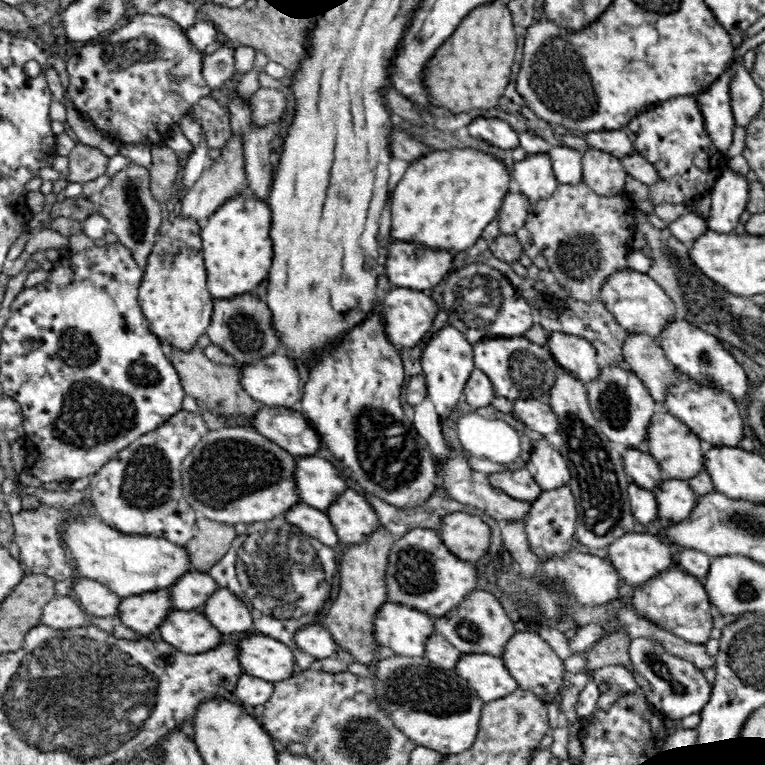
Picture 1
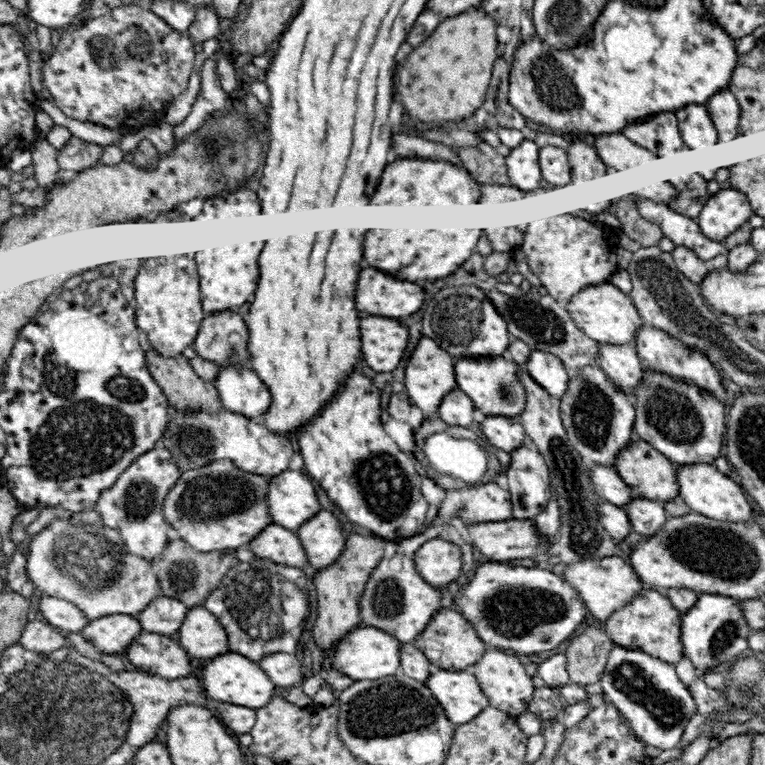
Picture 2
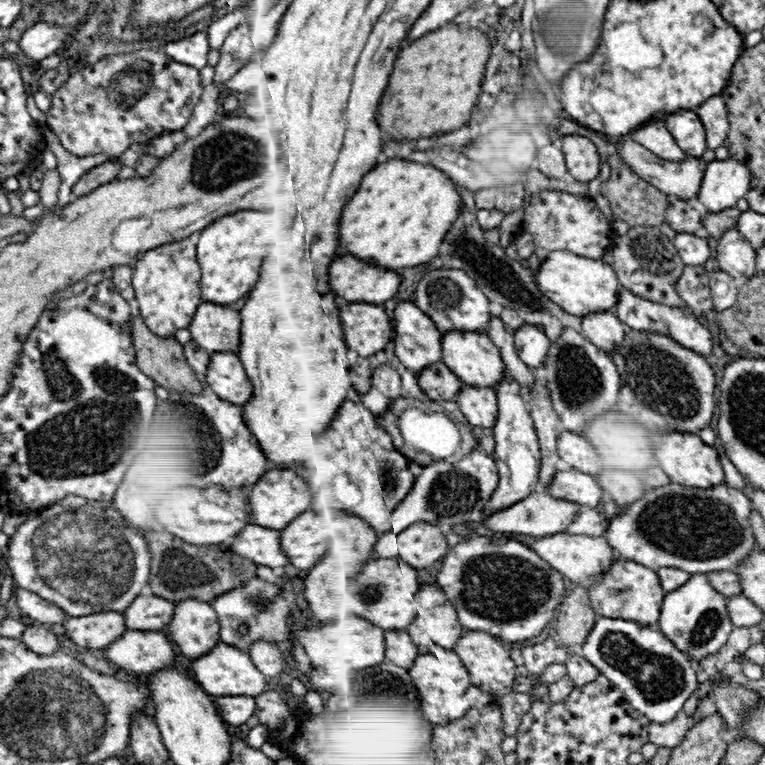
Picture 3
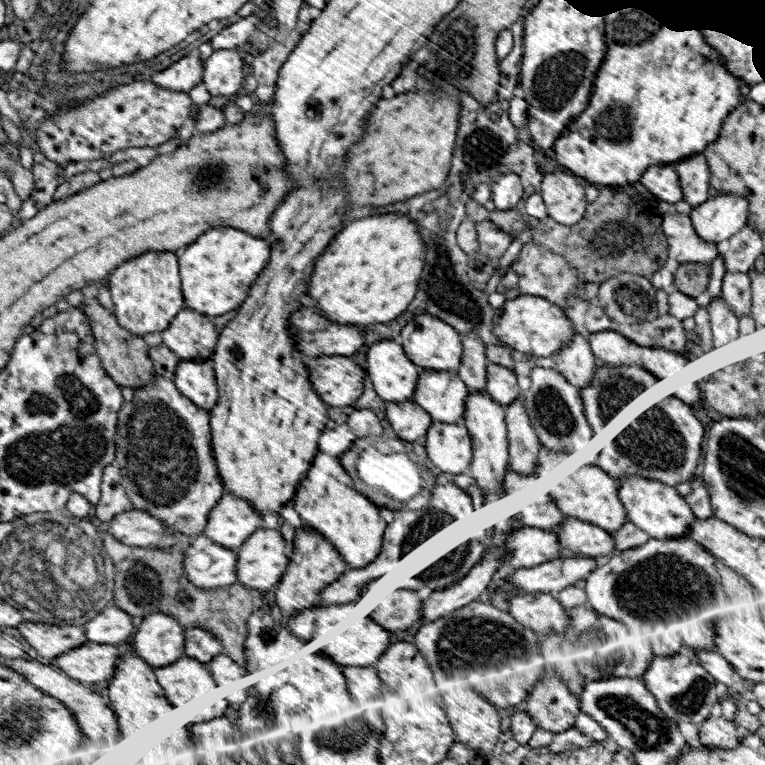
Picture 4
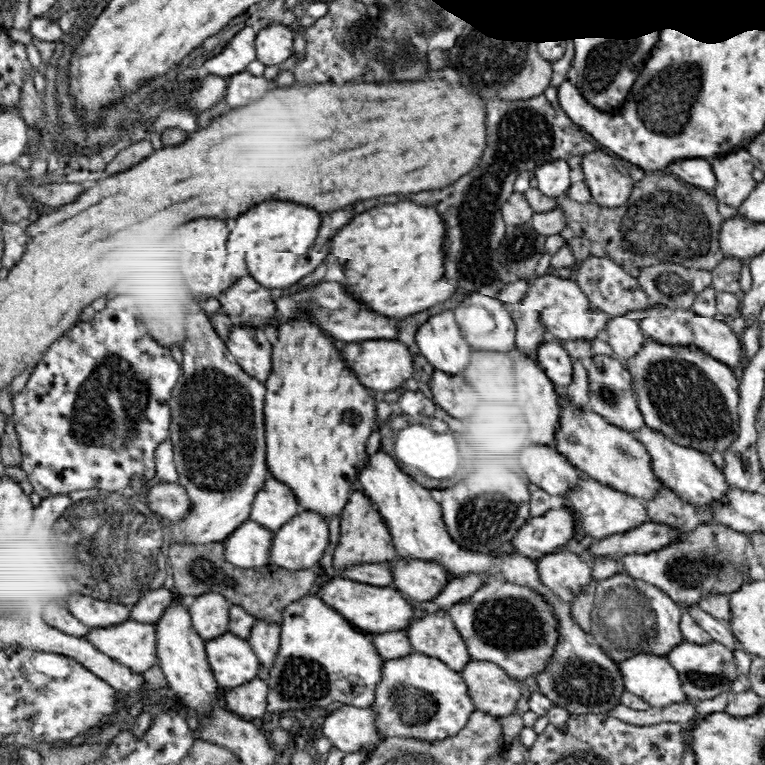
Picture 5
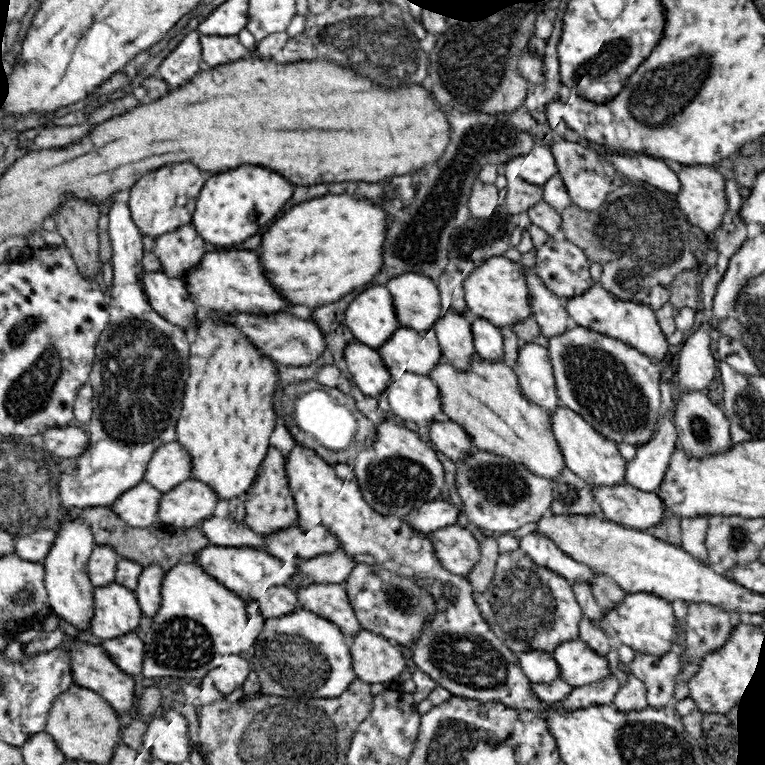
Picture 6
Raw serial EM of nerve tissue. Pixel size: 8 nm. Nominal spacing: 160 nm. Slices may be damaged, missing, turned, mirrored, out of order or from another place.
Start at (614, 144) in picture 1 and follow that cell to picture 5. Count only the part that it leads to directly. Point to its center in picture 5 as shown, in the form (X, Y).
(741, 239)

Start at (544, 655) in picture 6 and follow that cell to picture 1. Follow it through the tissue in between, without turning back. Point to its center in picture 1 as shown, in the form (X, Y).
(682, 690)

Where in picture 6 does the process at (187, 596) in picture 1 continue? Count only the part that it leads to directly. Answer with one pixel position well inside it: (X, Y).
(35, 548)

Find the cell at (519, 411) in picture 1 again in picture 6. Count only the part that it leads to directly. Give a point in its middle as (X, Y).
(414, 398)

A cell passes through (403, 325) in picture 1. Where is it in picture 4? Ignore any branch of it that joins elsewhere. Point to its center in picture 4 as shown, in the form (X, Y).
(339, 380)

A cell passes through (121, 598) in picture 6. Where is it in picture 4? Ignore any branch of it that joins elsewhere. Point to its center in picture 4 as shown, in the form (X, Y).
(188, 684)

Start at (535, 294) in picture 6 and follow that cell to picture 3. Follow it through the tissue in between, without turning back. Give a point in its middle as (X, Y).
(603, 330)

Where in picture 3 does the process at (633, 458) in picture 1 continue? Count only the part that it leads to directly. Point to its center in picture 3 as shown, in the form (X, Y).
(578, 453)

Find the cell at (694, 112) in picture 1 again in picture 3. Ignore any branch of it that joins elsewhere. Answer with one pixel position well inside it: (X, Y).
(654, 137)

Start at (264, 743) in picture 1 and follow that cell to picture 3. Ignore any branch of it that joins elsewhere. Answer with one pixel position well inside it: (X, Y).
(190, 724)

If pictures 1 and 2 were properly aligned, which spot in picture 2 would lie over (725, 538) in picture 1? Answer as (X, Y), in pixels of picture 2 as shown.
(712, 570)

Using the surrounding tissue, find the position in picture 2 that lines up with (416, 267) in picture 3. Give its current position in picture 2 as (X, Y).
(420, 286)

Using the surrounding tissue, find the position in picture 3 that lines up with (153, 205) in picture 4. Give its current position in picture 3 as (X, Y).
(170, 187)

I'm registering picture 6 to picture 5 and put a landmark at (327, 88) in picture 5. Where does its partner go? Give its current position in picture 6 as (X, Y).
(311, 65)

